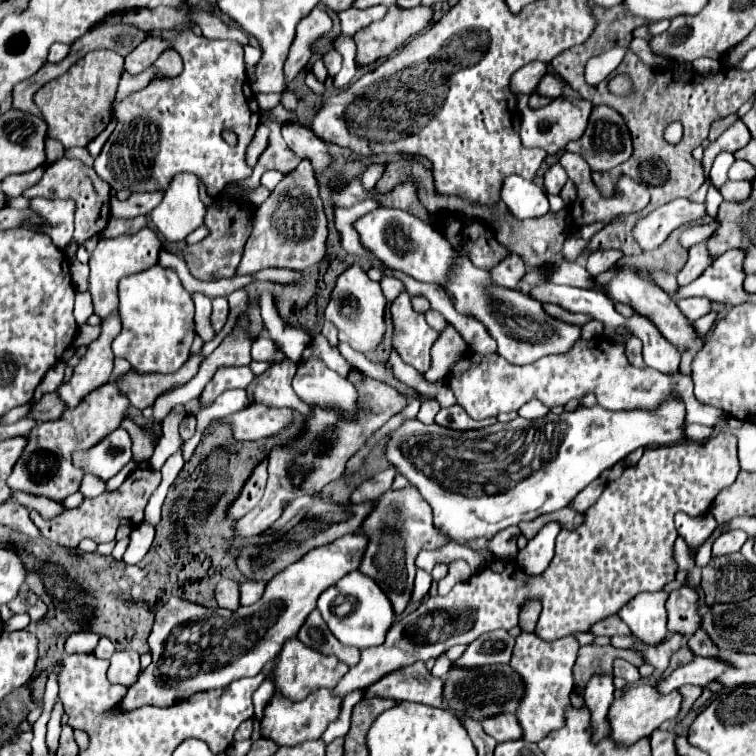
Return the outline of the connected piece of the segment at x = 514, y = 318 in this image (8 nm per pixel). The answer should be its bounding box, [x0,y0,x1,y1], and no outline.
[354,208,580,364]

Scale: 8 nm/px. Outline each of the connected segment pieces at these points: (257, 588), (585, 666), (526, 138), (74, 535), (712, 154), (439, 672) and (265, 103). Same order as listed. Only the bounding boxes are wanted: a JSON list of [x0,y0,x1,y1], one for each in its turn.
[[240,580,266,606],[574,644,644,688],[518,94,592,154],[30,468,160,548],[700,119,751,178],[431,654,451,677],[256,94,280,110]]

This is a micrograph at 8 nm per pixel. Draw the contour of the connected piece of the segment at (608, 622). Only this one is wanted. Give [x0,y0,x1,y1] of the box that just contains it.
[590,614,630,638]

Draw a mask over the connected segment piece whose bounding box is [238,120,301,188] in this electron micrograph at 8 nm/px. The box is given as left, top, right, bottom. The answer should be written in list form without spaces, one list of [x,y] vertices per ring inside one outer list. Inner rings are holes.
[[[264,122],[272,132],[270,132],[270,146],[266,148],[266,152],[260,156],[258,164],[254,166],[254,172],[252,176],[248,176],[246,180],[238,182],[240,186],[244,188],[254,188],[260,184],[260,176],[264,174],[264,170],[272,170],[277,168],[278,171],[284,174],[288,174],[300,164],[301,158],[298,158],[296,154],[292,154],[292,150],[286,146],[284,138],[280,136],[280,124],[278,122]]]

